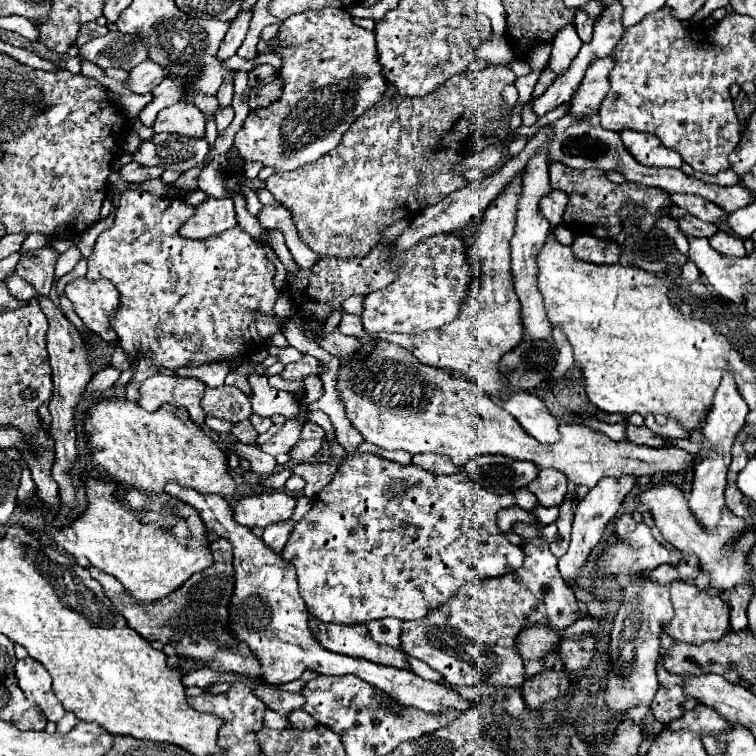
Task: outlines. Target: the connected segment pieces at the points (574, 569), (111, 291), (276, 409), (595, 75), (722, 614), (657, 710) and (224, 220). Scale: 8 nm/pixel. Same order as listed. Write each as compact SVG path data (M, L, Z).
M626 475L626 477L620 477L620 479L610 479L608 477L608 479L602 479L596 487L592 487L588 491L588 495L584 495L584 499L580 501L580 505L576 507L576 513L574 513L570 547L568 547L566 555L562 555L558 559L558 569L560 569L560 573L566 581L580 575L580 569L582 569L584 561L588 559L588 553L598 545L598 541L602 539L602 531L604 531L606 523L616 517L624 497L632 491L634 485L636 485L636 477L632 477L632 475Z
M76 277L66 285L66 297L92 333L100 335L104 341L116 341L108 315L118 307L118 293L110 281L88 281L86 277Z
M252 373L248 379L250 379L250 387L254 391L252 409L254 409L256 415L260 415L260 417L272 417L272 415L278 413L278 415L284 415L286 419L290 419L290 417L294 417L298 413L298 401L296 401L296 397L292 393L268 387L266 375Z
M612 55L592 61L592 65L586 69L580 89L576 91L576 97L572 97L572 107L570 107L572 117L576 117L576 119L588 117L600 107L602 99L610 91L608 73L612 71L614 63L616 63L616 59Z
M684 581L670 583L670 597L674 607L674 619L668 625L664 625L664 633L668 633L672 639L700 645L706 641L716 641L730 631L730 619L728 619L730 607L720 597L708 597L696 585L688 585Z
M658 665L658 681L660 689L650 709L660 723L668 725L670 721L682 717L684 711L690 711L698 705L698 701L684 697L684 691L680 689L680 675L670 675L662 665Z
M208 197L202 205L196 207L196 217L182 225L180 235L188 239L208 239L212 235L220 235L236 227L234 215L232 199Z

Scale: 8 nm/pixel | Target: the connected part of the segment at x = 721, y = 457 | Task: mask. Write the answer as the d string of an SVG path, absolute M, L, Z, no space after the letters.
M726 371L722 377L722 383L716 389L712 407L708 409L704 427L700 429L702 449L698 451L698 461L694 463L694 485L690 491L690 509L692 513L696 513L700 523L708 529L714 529L718 525L720 509L726 505L724 487L726 487L726 473L730 467L730 449L732 449L732 441L736 439L738 431L746 423L746 415L748 415L748 405L738 393L734 375Z

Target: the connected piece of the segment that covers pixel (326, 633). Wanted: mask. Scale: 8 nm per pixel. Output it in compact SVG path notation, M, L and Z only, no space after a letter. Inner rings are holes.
M318 623L318 641L330 651L350 655L350 657L362 657L374 663L382 665L392 665L398 669L408 669L404 653L378 645L370 629L360 623L360 625L336 625L336 623Z

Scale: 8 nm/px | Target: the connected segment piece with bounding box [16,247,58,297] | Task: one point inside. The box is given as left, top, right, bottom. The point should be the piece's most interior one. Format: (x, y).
(39, 271)

